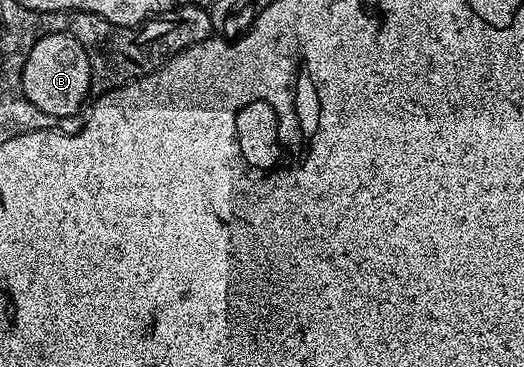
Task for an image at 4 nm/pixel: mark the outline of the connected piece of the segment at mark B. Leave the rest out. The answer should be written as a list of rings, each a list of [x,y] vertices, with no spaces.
[[[67,31],[51,32],[34,42],[34,50],[30,50],[22,70],[22,86],[26,98],[38,110],[63,118],[85,107],[84,99],[92,88],[92,60],[80,40],[83,39],[79,35]]]

